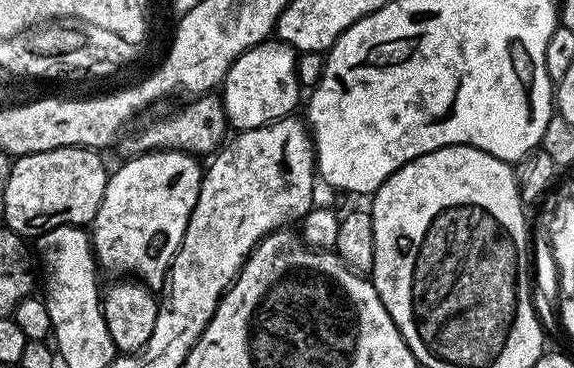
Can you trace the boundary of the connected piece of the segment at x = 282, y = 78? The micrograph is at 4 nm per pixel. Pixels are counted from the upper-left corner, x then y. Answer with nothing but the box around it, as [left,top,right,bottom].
[219,41,303,132]

